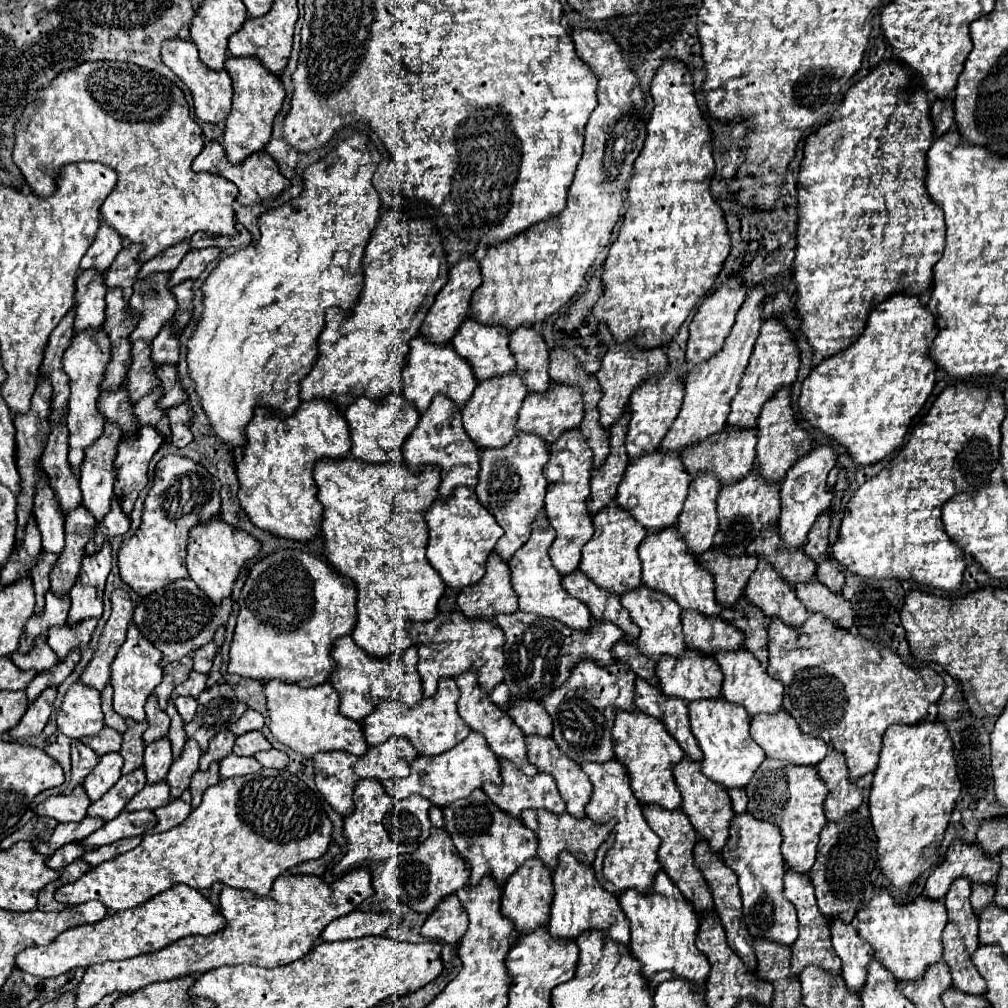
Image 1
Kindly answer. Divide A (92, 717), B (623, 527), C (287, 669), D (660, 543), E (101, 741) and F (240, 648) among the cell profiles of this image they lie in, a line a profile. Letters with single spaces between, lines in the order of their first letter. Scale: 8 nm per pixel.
A
B
C F
D
E

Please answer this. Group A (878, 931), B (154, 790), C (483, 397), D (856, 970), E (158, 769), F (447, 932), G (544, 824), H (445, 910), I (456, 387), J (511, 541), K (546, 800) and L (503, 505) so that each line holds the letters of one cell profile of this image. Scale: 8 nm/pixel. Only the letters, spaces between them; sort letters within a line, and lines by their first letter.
A
B
C
D
E
F H
G
I
J L
K

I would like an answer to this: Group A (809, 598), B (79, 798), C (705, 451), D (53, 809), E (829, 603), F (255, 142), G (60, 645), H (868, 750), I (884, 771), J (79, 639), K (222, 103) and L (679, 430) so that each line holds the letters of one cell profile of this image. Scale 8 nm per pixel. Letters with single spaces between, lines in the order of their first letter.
A E
B D
C
F
G J
H
I
K
L

